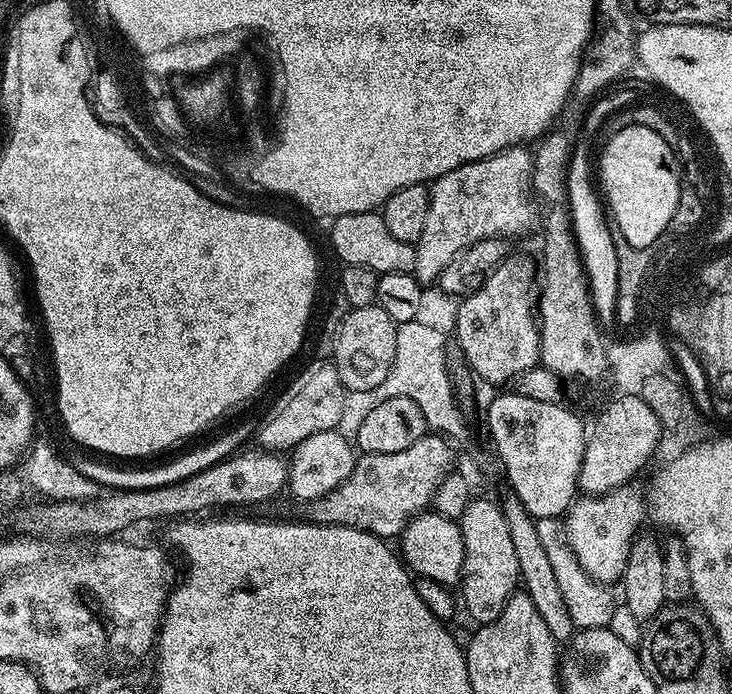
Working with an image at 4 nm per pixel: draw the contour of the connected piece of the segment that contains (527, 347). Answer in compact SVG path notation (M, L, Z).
M510 260L501 262L486 278L484 285L463 297L457 306L454 339L456 338L461 354L468 359L469 366L488 384L515 381L520 373L540 364L540 330L538 316L534 311L534 281L538 272L533 261L531 264L528 260Z

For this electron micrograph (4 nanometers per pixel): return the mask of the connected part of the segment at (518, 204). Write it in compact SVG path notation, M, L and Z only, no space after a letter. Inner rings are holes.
M517 146L514 148L507 148L493 156L487 156L481 160L475 160L469 164L460 164L454 170L450 170L446 174L442 174L437 180L431 181L430 184L430 210L426 210L426 222L422 229L422 238L418 238L416 246L416 261L414 262L414 270L412 275L421 286L432 286L439 281L442 270L446 270L446 266L450 266L450 262L454 262L454 258L462 250L466 250L470 246L474 246L474 242L479 240L490 240L493 238L509 238L508 236L520 236L532 224L532 219L536 216L536 208L532 205L534 201L534 189L532 186L532 173L534 171L534 156L531 151L527 152L527 147Z

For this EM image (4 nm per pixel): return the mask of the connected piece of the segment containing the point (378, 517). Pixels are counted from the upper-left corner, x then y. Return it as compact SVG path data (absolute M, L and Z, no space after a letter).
M426 434L398 454L361 455L342 486L307 505L307 519L313 524L350 526L381 538L399 537L408 521L431 505L442 478L453 471L451 446L443 435Z

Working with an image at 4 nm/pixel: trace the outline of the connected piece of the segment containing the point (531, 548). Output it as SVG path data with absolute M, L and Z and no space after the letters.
M509 495L507 499L508 501L503 501L502 507L506 518L506 526L510 526L510 538L514 545L514 555L518 558L522 590L534 602L534 606L538 606L538 614L542 614L542 620L546 622L546 627L549 628L553 638L557 642L571 641L574 635L574 627L570 613L563 601L561 587L558 586L553 567L550 566L549 555L546 554L546 549L542 546L541 539L538 538L536 521L532 519L531 514L527 512L516 496Z

